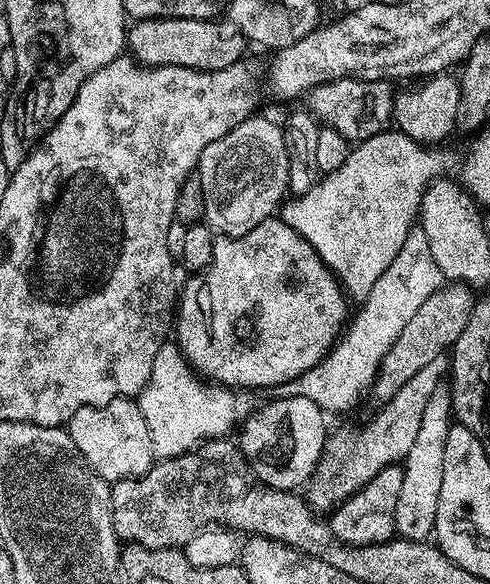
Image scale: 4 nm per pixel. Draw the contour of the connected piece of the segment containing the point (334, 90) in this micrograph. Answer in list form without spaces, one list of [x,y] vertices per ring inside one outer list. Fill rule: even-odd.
[[[350,77],[336,79],[331,83],[324,83],[322,87],[315,87],[311,92],[313,104],[311,110],[318,120],[326,127],[333,127],[343,137],[350,141],[360,141],[375,137],[386,126],[385,123],[394,118],[395,91],[383,79],[363,79]]]

